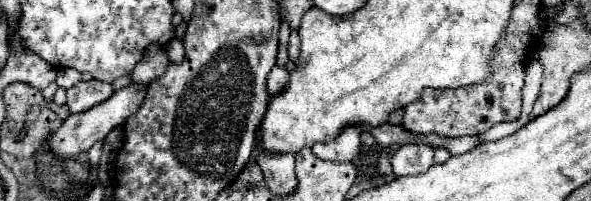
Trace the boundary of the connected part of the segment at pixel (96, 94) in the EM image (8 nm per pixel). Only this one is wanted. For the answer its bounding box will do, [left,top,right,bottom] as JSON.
[66,79,114,113]

